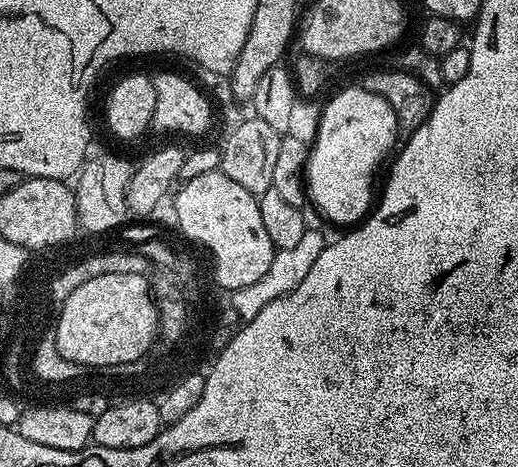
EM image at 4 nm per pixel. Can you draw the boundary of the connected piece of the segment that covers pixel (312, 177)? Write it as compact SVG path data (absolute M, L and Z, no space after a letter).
M356 85L356 87L344 87L328 104L324 107L324 112L320 115L320 128L316 131L316 144L313 142L310 147L310 154L308 156L308 166L306 168L306 191L312 199L316 202L316 207L329 219L332 223L348 223L344 225L356 225L361 222L369 214L370 208L374 203L374 195L372 199L372 182L376 179L376 170L380 167L380 162L388 155L388 150L392 146L395 148L398 143L398 136L396 134L396 118L394 117L394 109L390 109L390 105L382 97L378 97L378 93L370 93L364 86Z

